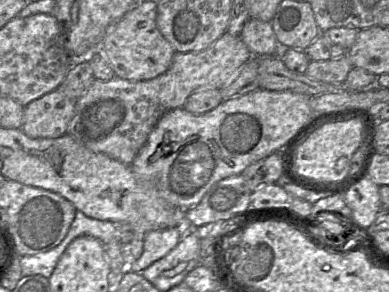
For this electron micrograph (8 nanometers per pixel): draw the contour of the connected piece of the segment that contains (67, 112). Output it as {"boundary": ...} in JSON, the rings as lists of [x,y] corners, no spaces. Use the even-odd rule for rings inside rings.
{"boundary":[[[61,90],[45,94],[24,107],[21,130],[30,138],[59,138],[67,134],[68,125],[75,113],[77,99],[66,96]]]}

